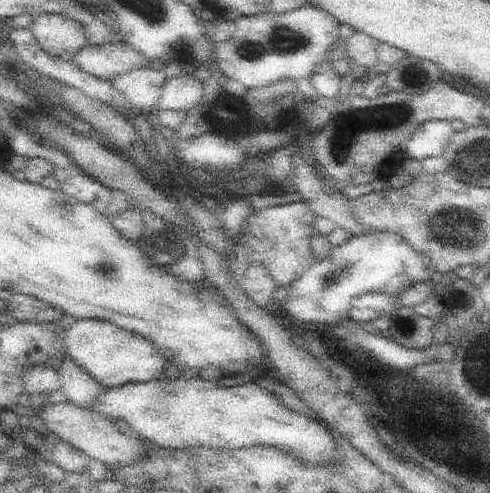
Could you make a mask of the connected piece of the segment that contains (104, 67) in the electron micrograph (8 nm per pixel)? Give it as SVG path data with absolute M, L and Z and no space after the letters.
M122 41L106 45L86 44L72 57L74 67L98 79L113 82L117 75L130 73L133 69L150 67L150 60L141 51Z

